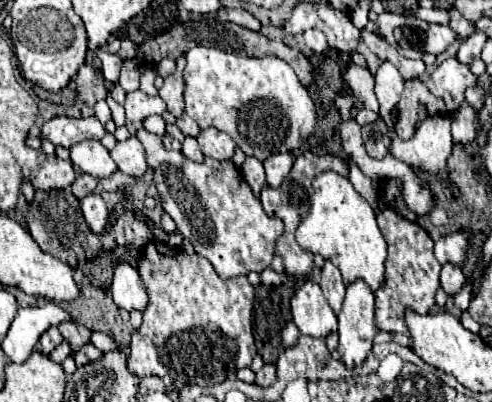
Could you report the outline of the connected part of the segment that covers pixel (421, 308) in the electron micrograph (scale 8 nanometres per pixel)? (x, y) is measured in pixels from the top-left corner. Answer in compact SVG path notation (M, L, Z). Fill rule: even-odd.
M383 210L377 216L377 224L389 246L389 256L385 262L385 284L375 292L375 324L383 332L409 336L405 310L413 310L417 314L427 314L431 310L439 288L441 264L433 256L433 240L419 224L401 218L395 210Z

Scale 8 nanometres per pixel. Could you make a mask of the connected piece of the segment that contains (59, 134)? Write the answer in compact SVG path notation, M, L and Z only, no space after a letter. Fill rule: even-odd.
M57 116L45 122L41 128L41 136L33 138L29 144L33 148L41 148L41 142L49 140L55 146L71 148L83 140L101 140L103 136L105 136L105 128L95 116L83 118L83 120Z

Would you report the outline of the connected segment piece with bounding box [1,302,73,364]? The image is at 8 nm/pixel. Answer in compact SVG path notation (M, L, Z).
M47 302L43 306L33 306L33 308L19 308L5 340L1 342L1 348L11 362L21 364L29 358L29 354L33 352L35 344L39 342L41 334L47 328L59 326L61 322L67 320L73 322L71 314L65 312L55 302Z

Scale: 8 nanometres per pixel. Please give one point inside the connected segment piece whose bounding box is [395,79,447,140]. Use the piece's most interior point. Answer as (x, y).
(415, 94)

